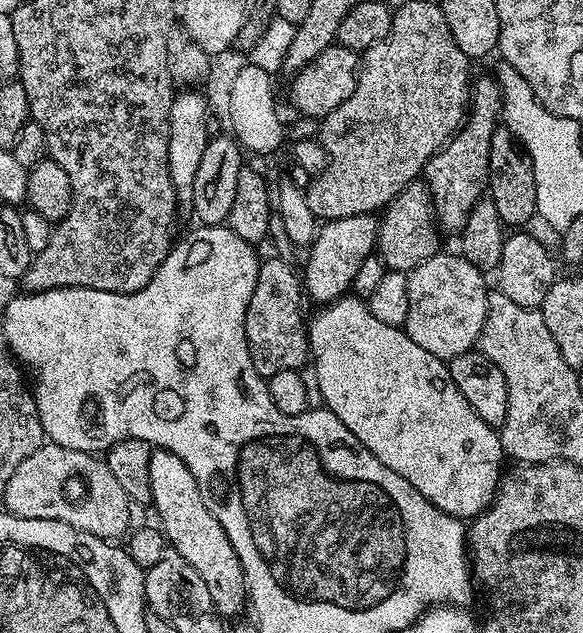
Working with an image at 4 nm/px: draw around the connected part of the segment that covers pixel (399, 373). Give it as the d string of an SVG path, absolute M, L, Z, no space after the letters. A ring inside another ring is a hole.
M357 296L337 298L319 310L322 311L308 322L308 354L312 359L312 366L314 362L314 378L318 381L318 390L322 393L323 400L326 401L323 402L325 409L331 410L340 420L340 424L344 424L344 428L348 428L348 432L352 432L352 436L356 436L356 440L360 440L360 444L364 444L364 448L368 448L368 452L372 452L372 456L380 460L380 464L392 468L396 476L404 476L404 480L408 480L408 484L412 484L412 488L416 488L416 492L420 492L420 496L424 496L438 510L459 520L473 520L483 514L489 508L500 481L498 465L504 462L502 439L499 431L484 424L484 420L480 420L480 416L472 412L472 404L468 404L468 400L460 396L460 388L456 388L456 383L452 381L449 365L443 359L432 356L432 352L424 352L420 344L416 344L406 335L405 329L380 324L380 320L372 316L369 305Z

